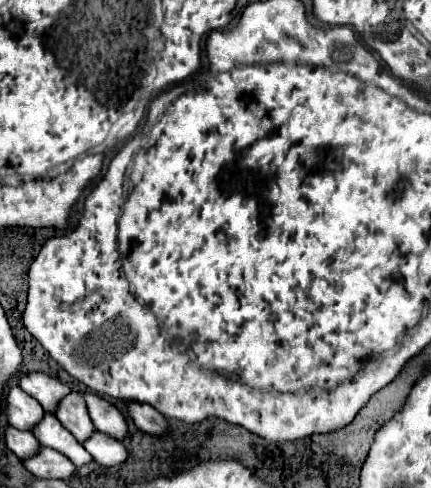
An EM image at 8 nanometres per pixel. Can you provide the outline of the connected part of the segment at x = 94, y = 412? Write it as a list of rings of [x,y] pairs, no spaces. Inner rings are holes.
[[[86,392],[84,394],[84,400],[86,400],[86,408],[88,408],[88,414],[96,426],[96,430],[100,432],[106,432],[114,438],[122,438],[126,434],[126,418],[122,416],[122,412],[112,406],[108,400],[92,394],[92,392]]]

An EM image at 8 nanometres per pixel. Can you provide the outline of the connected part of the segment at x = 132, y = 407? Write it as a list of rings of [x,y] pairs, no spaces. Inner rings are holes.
[[[126,402],[126,410],[134,424],[148,432],[148,434],[162,434],[166,432],[166,418],[154,410],[150,404],[138,404],[138,402]]]

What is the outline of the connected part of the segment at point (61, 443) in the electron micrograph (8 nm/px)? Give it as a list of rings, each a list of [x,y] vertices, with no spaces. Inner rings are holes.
[[[46,412],[44,418],[32,428],[32,434],[40,442],[40,446],[58,450],[60,454],[68,456],[74,462],[74,466],[84,466],[92,460],[92,456],[82,448],[78,440],[74,440],[74,436],[70,436],[70,432],[58,422],[54,414]]]

